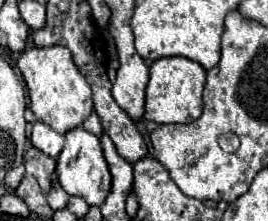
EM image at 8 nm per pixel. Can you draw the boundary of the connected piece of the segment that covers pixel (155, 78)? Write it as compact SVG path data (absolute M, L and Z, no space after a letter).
M183 56L159 58L149 68L149 84L145 90L145 120L153 120L157 124L189 124L195 122L203 112L201 94L205 88L205 68Z

